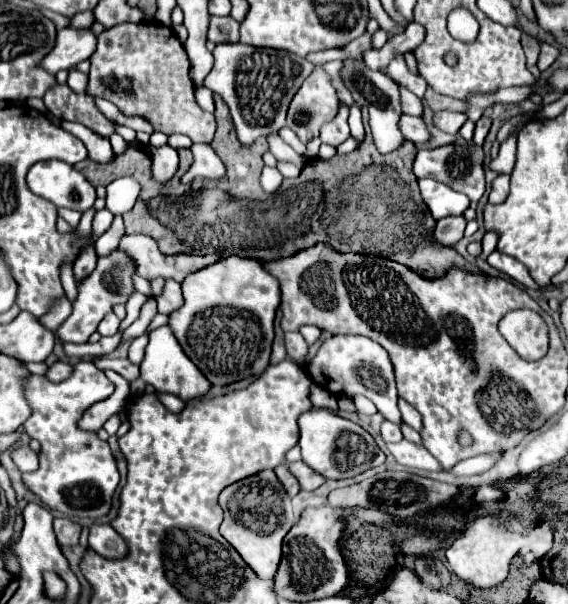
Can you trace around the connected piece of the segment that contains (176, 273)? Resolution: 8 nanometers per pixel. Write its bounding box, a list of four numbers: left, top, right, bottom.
[119,235,219,281]

